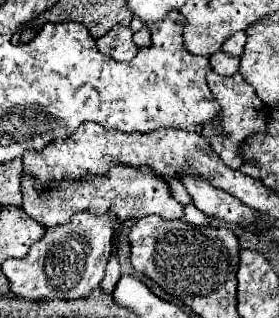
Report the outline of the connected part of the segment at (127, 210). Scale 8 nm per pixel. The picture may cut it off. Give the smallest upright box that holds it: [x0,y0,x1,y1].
[22,167,184,227]

